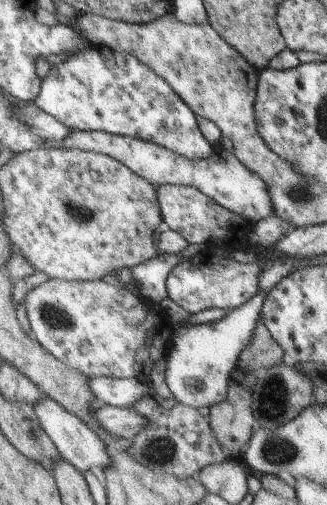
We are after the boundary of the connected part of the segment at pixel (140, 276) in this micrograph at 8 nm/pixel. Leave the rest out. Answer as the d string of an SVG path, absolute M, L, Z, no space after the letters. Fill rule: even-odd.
M158 252L158 256L154 256L150 263L142 264L138 269L132 268L130 270L132 278L138 282L137 289L142 296L154 300L154 303L160 303L162 298L167 298L166 280L183 260L181 252L179 254Z

